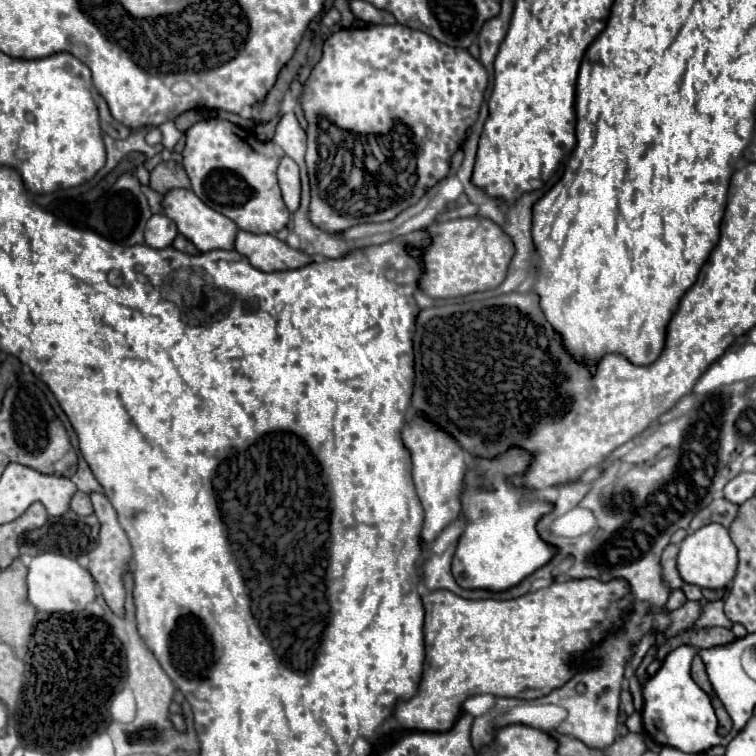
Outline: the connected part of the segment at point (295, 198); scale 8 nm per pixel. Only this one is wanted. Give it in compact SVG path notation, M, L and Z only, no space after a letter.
M282 156L276 174L278 174L278 184L280 184L282 198L288 206L288 210L296 212L296 208L300 204L300 174L298 174L296 162L288 156Z

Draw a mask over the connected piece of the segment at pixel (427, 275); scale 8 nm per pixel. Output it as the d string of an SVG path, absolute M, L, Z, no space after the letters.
M456 218L448 222L436 222L428 226L432 244L422 254L424 278L420 290L432 298L456 298L474 292L498 288L514 256L514 244L510 236L490 218Z

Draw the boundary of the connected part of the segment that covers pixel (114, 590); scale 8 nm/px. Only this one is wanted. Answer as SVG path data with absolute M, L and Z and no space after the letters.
M92 492L90 494L90 500L92 500L92 506L94 506L94 514L98 516L102 528L100 528L100 546L92 548L90 550L90 574L94 576L106 604L116 612L116 614L124 614L124 584L122 584L122 570L130 564L130 544L128 544L128 538L126 538L126 532L122 530L122 526L118 524L118 518L116 518L116 510L112 508L112 504L108 502L108 498L104 494L98 494L98 492Z

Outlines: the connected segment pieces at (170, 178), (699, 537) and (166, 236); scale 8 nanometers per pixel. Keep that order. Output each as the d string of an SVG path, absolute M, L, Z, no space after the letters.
M170 160L170 162L160 162L160 164L150 172L150 188L162 194L162 192L166 192L166 190L170 190L170 188L190 188L190 180L186 178L186 172L182 170L182 166L180 166L180 170L178 170L178 162Z
M704 524L696 532L690 532L680 542L680 554L678 554L678 572L682 580L688 584L696 584L700 588L724 588L734 578L738 566L738 554L736 546L728 534L728 530L722 524Z
M154 214L146 224L144 240L152 248L166 248L172 244L176 234L178 234L176 224L170 218L166 218L164 214Z

